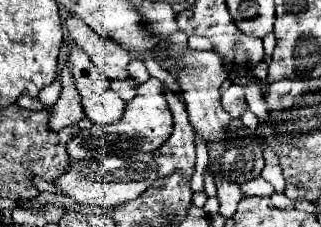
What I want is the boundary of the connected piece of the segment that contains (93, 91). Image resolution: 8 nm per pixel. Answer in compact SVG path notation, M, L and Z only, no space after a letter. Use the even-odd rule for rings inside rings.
M71 46L67 50L67 60L71 62L71 74L75 80L75 88L81 96L81 106L85 116L93 124L113 124L123 116L125 102L111 90L111 96L101 96L111 88L107 76L101 70L95 70L93 62L79 50L79 46Z

